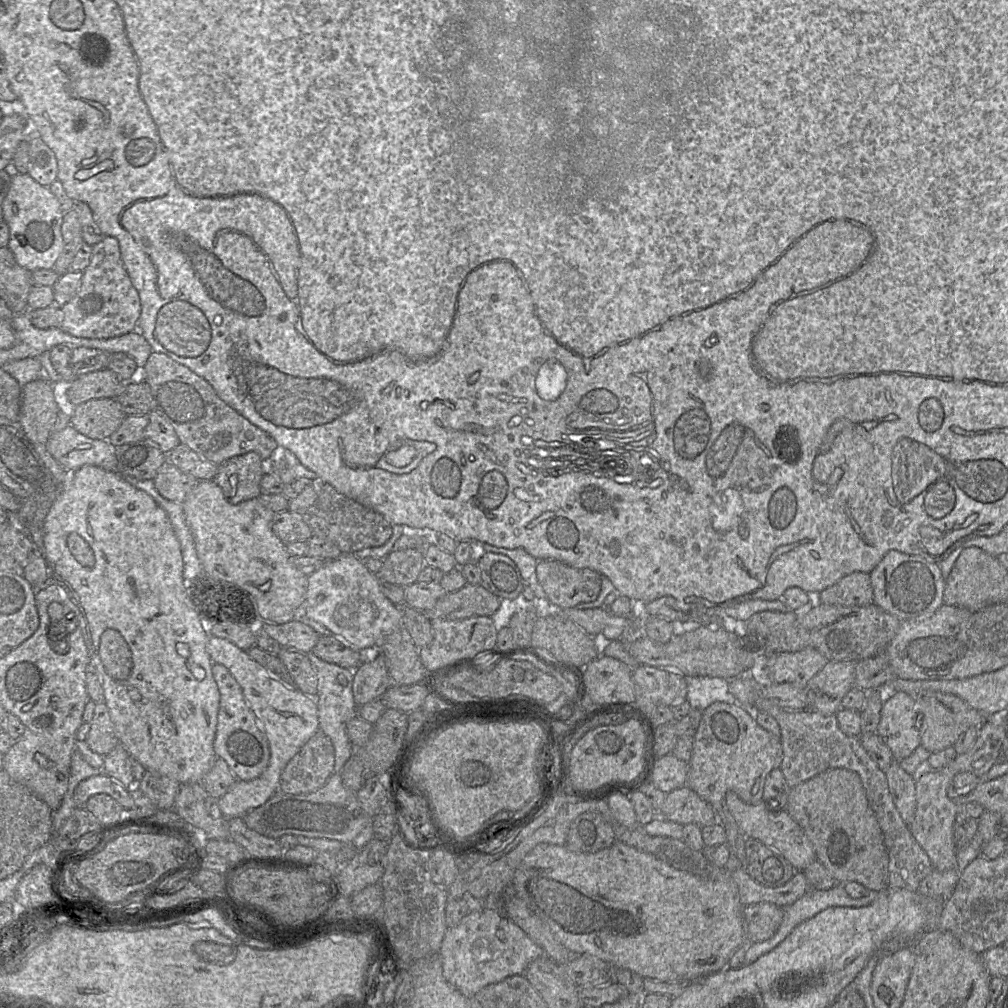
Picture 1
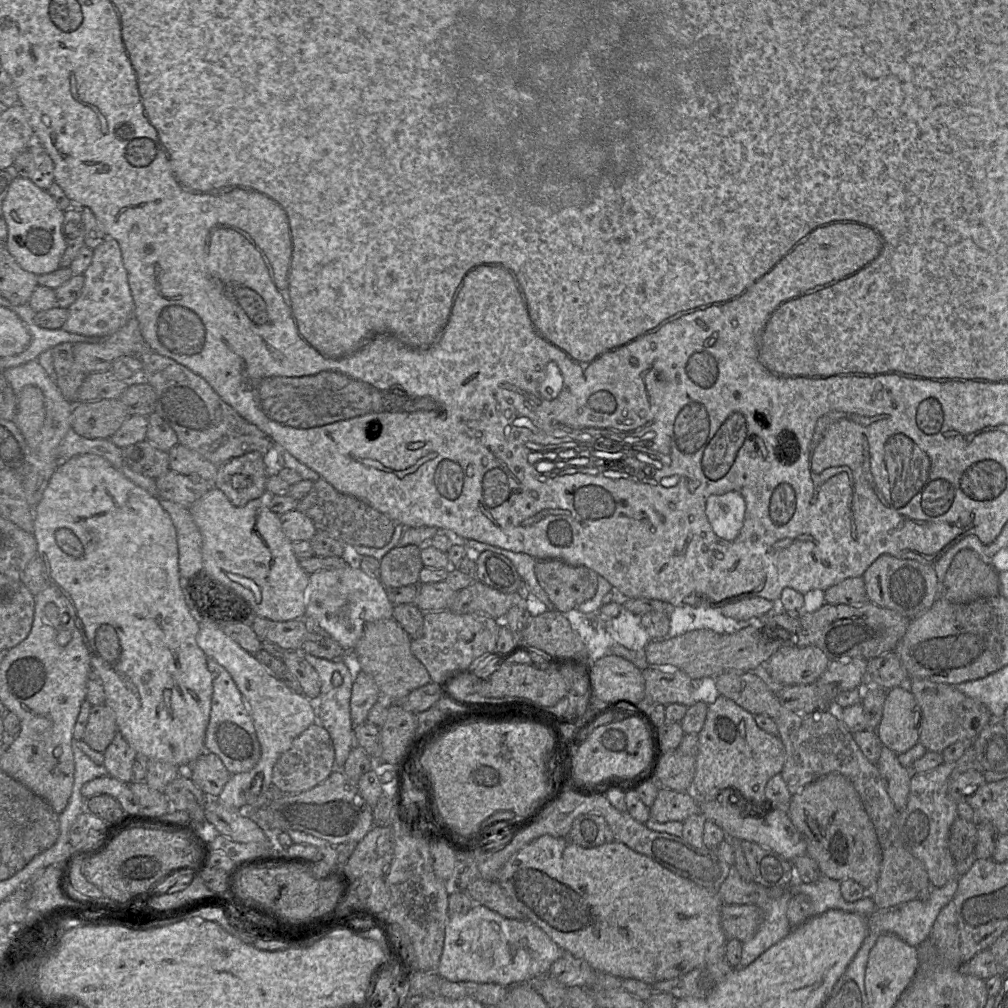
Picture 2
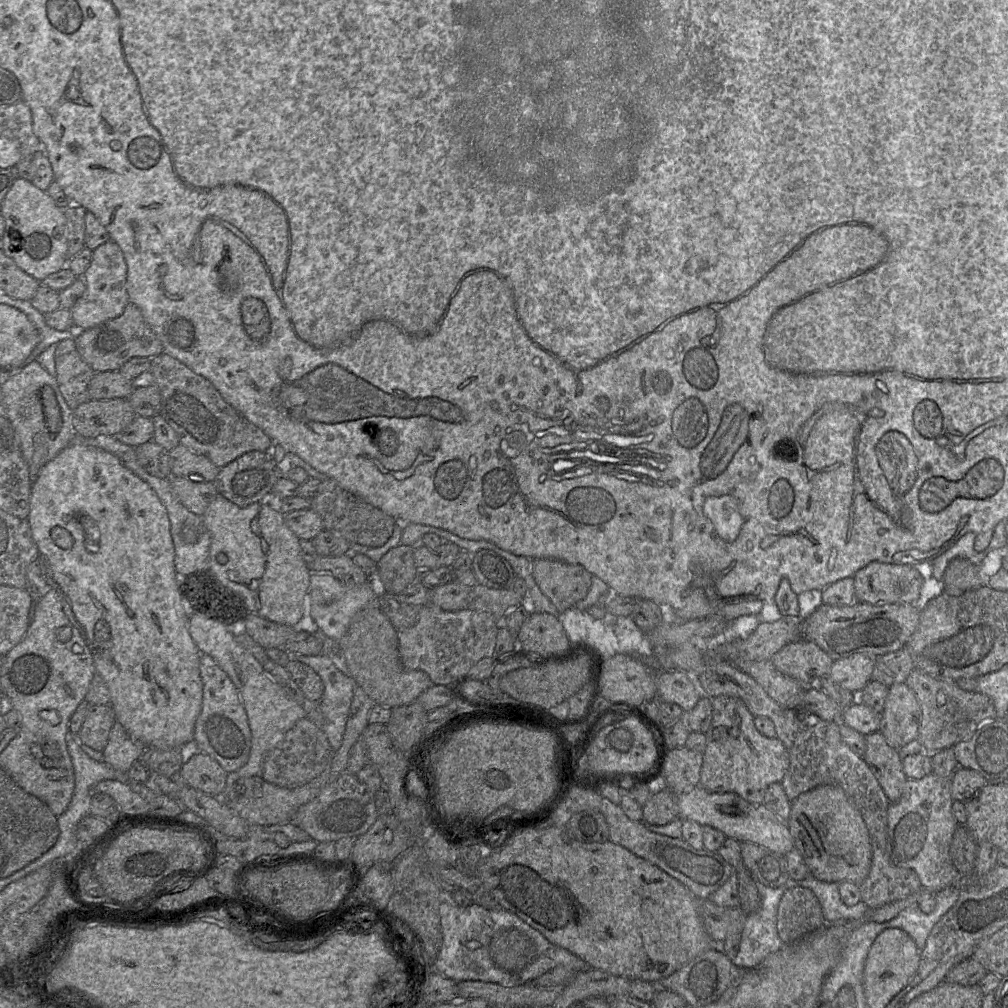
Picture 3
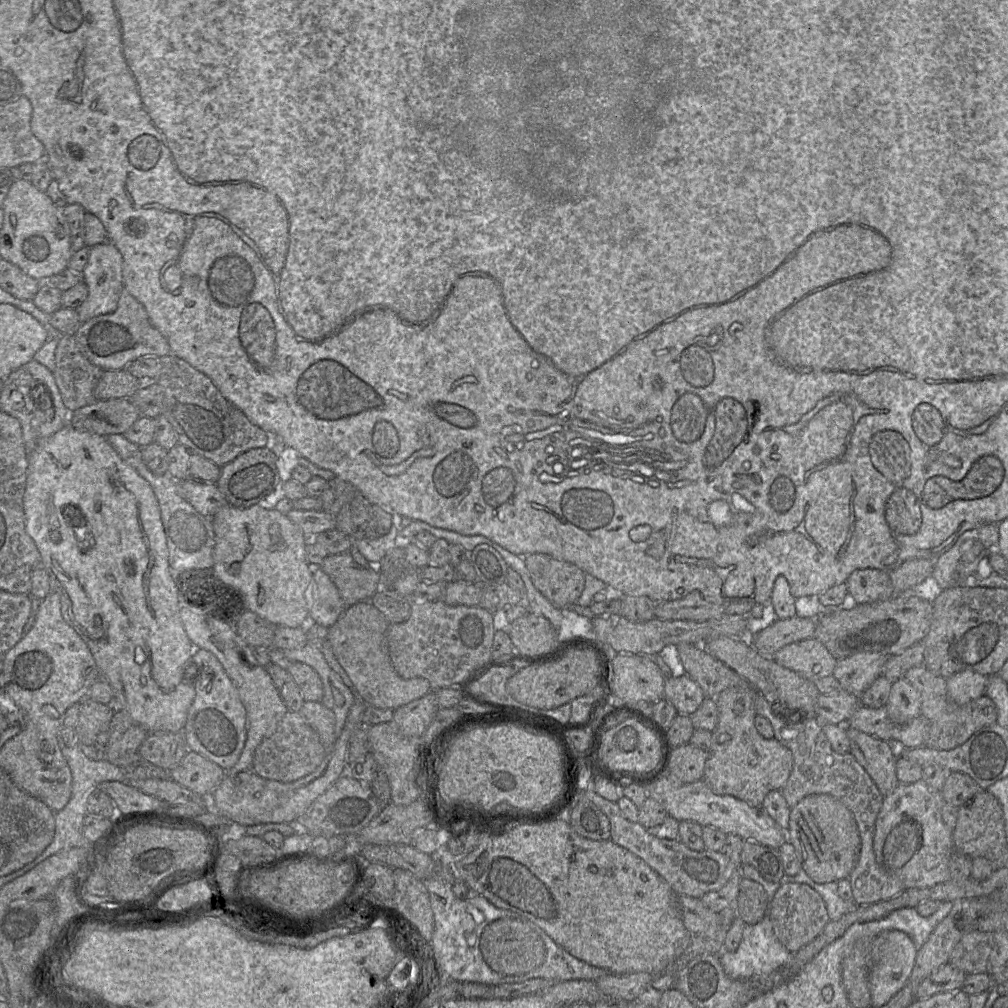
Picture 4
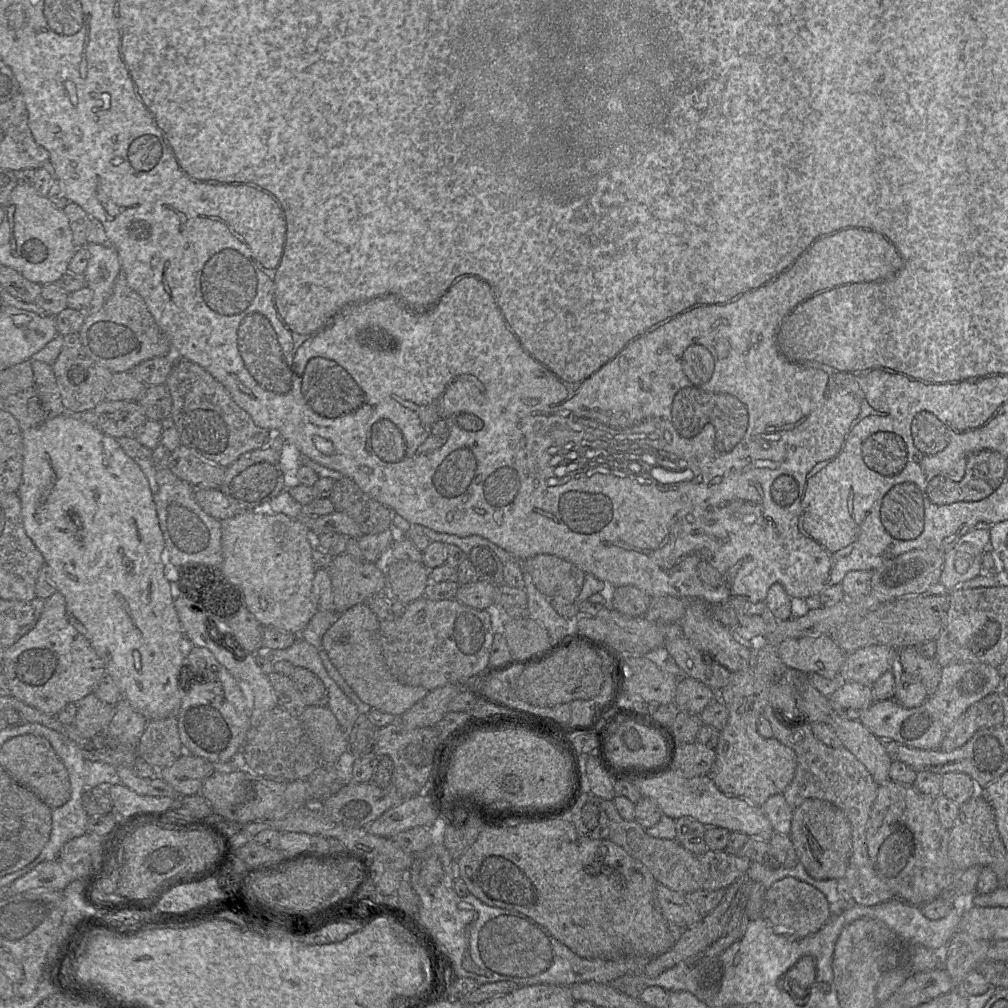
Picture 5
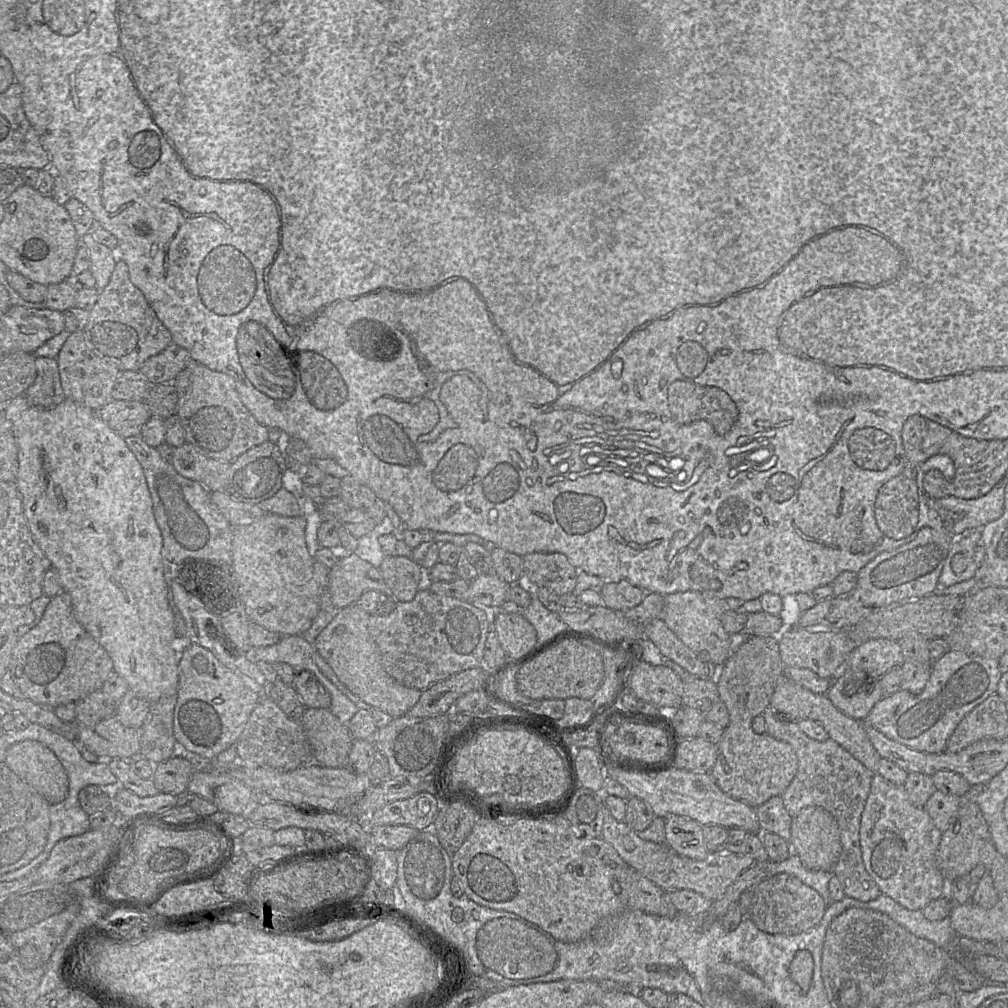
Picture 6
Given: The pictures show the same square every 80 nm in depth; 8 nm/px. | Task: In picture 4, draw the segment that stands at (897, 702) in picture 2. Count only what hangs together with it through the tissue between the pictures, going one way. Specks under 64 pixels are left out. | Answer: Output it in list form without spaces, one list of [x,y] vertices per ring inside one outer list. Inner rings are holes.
[[[902,678],[892,683],[884,707],[893,723],[904,725],[920,715],[920,705],[921,698],[918,691]]]

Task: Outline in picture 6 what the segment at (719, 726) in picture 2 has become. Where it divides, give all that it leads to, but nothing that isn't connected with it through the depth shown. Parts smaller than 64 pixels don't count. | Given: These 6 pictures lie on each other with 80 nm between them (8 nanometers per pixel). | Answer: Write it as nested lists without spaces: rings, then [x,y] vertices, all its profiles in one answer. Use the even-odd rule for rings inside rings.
[[[750,636],[735,648],[722,667],[719,667],[716,676],[719,698],[726,705],[730,720],[717,743],[717,760],[710,773],[724,793],[755,809],[771,797],[782,795],[798,770],[797,755],[789,743],[775,739],[768,733],[756,734],[752,728],[753,719],[769,707],[776,684],[783,676],[784,667],[777,636]]]

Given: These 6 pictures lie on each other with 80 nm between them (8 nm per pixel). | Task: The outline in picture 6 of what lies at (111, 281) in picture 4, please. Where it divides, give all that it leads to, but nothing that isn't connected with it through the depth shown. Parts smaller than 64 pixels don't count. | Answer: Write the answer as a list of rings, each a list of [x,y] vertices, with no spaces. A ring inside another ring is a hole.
[[[90,232],[80,238],[80,243],[88,249],[90,257],[89,271],[95,278],[95,288],[102,291],[109,283],[115,268],[117,261],[116,252],[97,242]]]

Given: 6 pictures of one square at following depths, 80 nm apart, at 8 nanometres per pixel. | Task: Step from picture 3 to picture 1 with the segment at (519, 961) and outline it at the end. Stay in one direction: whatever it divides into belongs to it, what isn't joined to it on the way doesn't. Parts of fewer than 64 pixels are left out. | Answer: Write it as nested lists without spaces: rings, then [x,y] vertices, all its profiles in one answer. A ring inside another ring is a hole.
[[[474,908],[456,926],[447,928],[439,950],[444,978],[469,999],[488,985],[524,974],[532,961],[545,955],[502,910],[487,908]]]

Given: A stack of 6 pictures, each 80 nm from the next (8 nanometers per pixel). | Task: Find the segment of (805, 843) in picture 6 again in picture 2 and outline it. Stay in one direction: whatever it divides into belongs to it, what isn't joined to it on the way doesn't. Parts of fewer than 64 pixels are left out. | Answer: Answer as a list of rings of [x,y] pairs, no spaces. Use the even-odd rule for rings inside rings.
[[[830,773],[808,784],[792,795],[788,816],[806,842],[806,855],[816,861],[822,876],[839,882],[854,880],[866,889],[867,893],[875,887],[881,870],[881,848],[861,798],[847,777],[839,773]]]

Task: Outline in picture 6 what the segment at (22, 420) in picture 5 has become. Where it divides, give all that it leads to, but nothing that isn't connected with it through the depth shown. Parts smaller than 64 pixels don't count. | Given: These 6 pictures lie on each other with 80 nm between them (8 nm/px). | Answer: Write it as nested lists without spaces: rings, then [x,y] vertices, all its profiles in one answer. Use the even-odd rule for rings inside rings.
[[[35,357],[36,378],[23,394],[28,403],[53,408],[64,399],[57,358]]]

